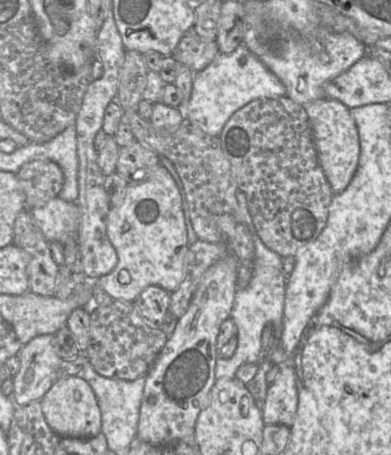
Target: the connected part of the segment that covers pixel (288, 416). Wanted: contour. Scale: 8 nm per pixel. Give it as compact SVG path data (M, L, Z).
M278 364L280 371L275 381L268 386L263 421L269 424L291 426L298 408L296 373L291 364Z

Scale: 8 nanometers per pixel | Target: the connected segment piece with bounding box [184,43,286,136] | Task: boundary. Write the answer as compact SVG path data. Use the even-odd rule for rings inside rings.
M244 43L234 52L220 52L205 69L194 73L193 89L184 109L184 118L212 136L219 136L230 117L251 101L286 96L282 81Z

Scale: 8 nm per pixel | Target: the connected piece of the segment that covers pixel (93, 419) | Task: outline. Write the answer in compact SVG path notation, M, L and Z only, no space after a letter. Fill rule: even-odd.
M78 375L57 379L40 400L45 420L58 435L92 438L101 433L102 417L96 396L89 383Z

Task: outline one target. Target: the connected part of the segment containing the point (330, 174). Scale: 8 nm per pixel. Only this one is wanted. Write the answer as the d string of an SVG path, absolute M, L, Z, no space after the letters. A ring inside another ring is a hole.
M319 99L304 105L312 127L319 164L334 194L344 191L359 162L360 144L356 124L349 108L338 100Z

